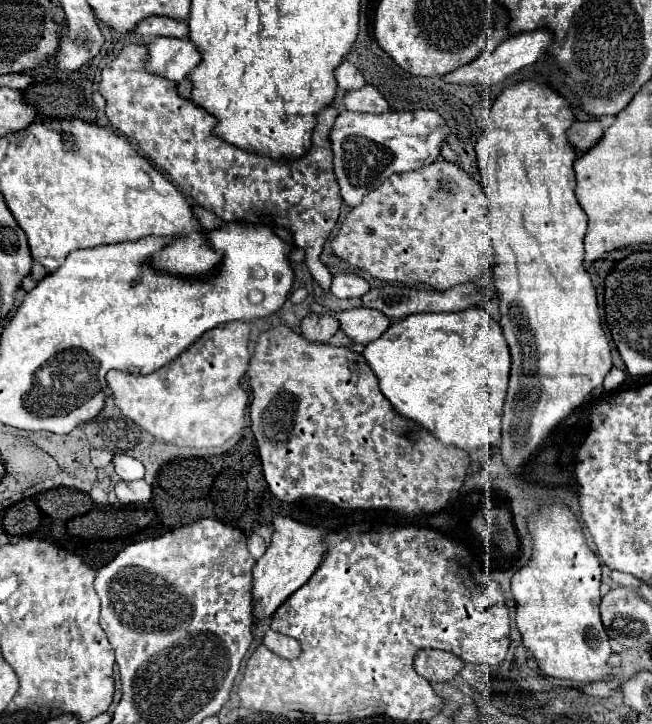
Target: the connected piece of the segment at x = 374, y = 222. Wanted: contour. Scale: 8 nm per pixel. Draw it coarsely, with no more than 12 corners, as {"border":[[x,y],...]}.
{"border":[[448,161],[396,173],[332,249],[446,291],[494,253],[486,195]]}

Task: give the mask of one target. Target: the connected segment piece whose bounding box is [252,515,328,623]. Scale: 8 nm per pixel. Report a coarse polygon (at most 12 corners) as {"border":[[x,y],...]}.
{"border":[[274,517],[254,567],[254,619],[322,565],[326,529]]}

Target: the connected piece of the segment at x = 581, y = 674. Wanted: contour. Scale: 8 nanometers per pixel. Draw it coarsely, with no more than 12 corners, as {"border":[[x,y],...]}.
{"border":[[574,513],[530,517],[516,625],[544,675],[610,681],[600,561]]}

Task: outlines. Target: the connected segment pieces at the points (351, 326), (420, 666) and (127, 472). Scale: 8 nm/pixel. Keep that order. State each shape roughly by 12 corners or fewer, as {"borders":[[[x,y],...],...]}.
{"borders":[[[320,304],[311,312],[338,317],[342,331],[368,345],[382,337],[392,319],[376,309],[350,309],[336,313]],[[428,649],[414,669],[428,681],[452,681],[464,661],[448,651]],[[130,455],[112,459],[114,471],[124,481],[144,477],[144,465]]]}

